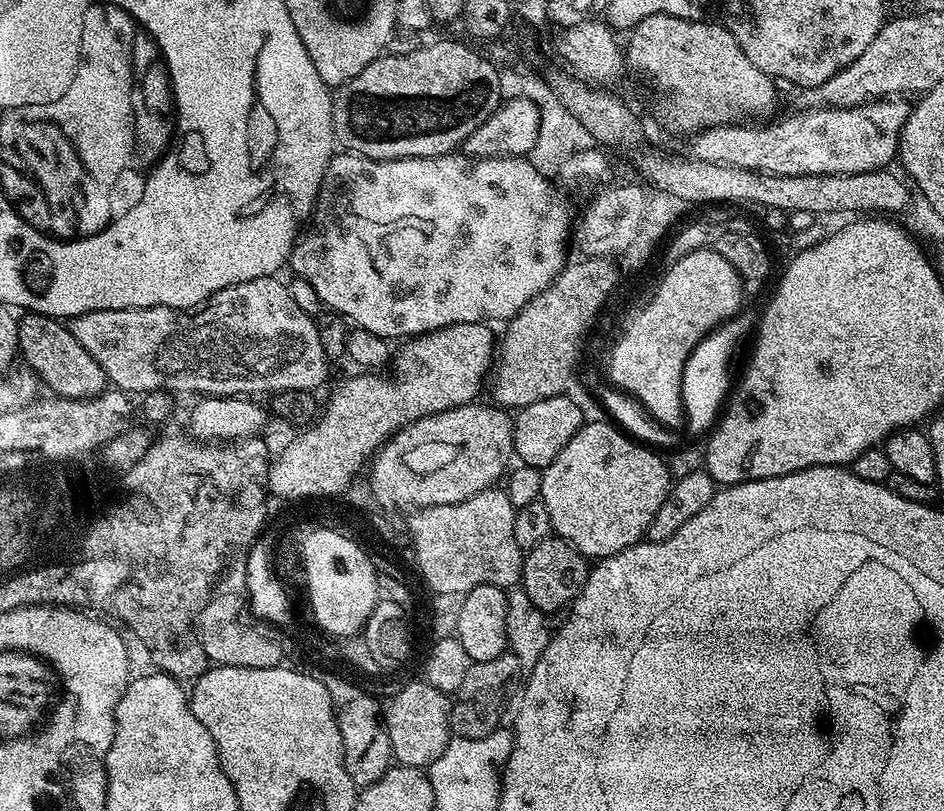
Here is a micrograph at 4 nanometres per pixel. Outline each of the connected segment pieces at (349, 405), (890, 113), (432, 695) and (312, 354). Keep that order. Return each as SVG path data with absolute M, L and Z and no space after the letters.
M487 323L451 324L423 336L414 336L403 341L400 349L395 349L391 361L392 377L387 380L380 374L360 374L352 376L332 397L320 416L320 421L313 428L300 432L276 456L278 463L272 472L272 484L276 492L287 493L288 496L302 496L305 490L314 489L314 472L310 472L310 464L355 464L363 469L392 435L400 429L446 410L454 410L463 404L471 404L484 388L484 379L494 368L494 357L498 352L498 340L492 337Z
M904 98L869 100L853 108L814 108L800 110L797 116L788 116L777 124L765 128L742 128L738 122L716 124L695 135L698 156L711 160L728 160L729 163L748 167L774 168L788 176L810 174L858 174L874 172L897 159L900 131L910 111Z
M423 685L408 688L404 695L393 705L391 712L391 731L392 741L396 744L396 752L399 753L395 758L396 764L405 764L411 768L427 770L433 762L446 750L450 739L450 729L452 727L452 700L446 694L433 691L432 688L425 688Z
M263 276L254 278L250 282L232 284L229 288L223 288L212 293L212 297L205 303L191 309L181 310L179 308L167 308L166 306L146 306L145 308L123 308L122 310L94 310L81 316L73 316L67 321L70 334L82 342L82 347L98 366L102 366L104 375L109 385L115 386L119 391L129 394L145 394L150 391L164 391L171 394L178 392L197 392L197 397L206 396L238 396L241 398L252 398L255 392L274 392L273 394L308 394L311 388L316 388L328 376L330 361L324 357L322 342L318 338L316 321L311 316L307 316L301 308L295 304L294 298L290 298L290 290L287 283L276 276Z

